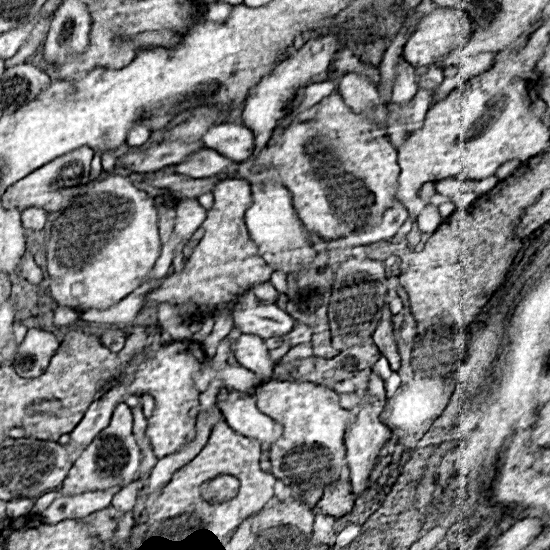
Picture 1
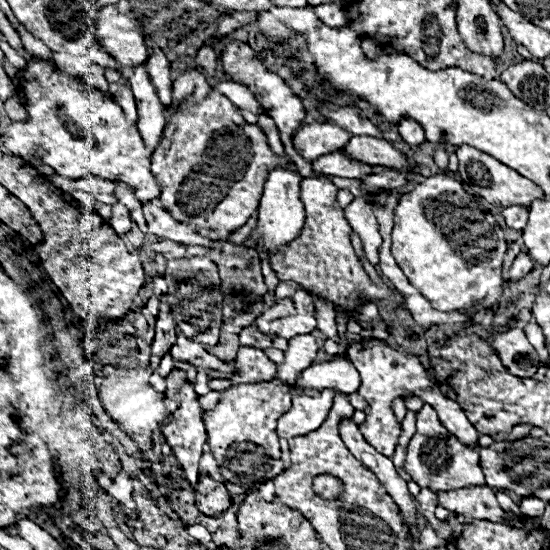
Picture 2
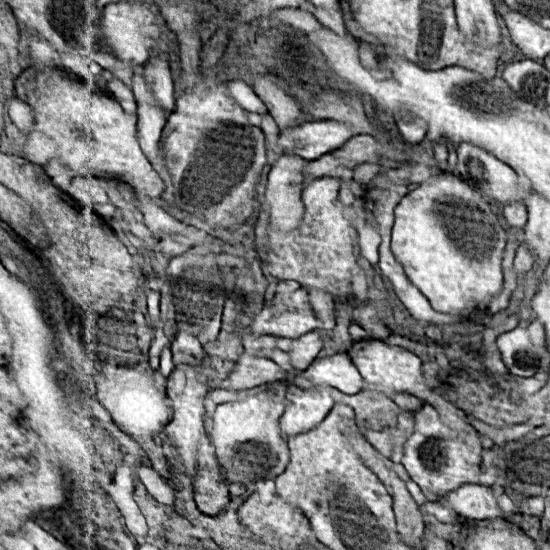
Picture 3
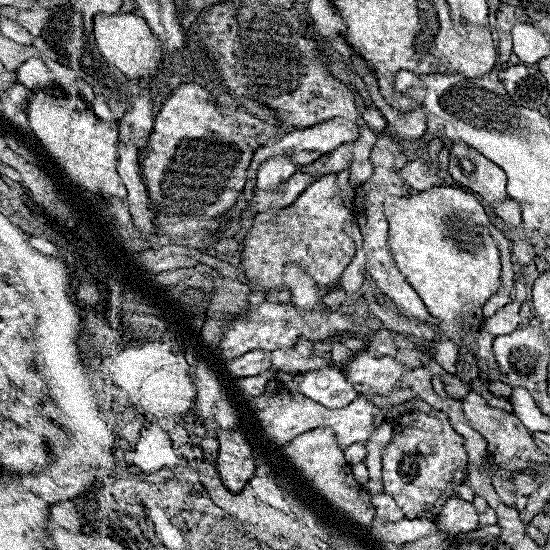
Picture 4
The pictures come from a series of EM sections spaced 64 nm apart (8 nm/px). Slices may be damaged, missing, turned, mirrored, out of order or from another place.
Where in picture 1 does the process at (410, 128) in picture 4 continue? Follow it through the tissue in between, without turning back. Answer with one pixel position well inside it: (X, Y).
(139, 136)

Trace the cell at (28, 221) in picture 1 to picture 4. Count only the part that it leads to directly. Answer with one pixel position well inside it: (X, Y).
(509, 211)

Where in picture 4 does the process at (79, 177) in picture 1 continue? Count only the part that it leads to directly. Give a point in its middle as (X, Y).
(470, 168)

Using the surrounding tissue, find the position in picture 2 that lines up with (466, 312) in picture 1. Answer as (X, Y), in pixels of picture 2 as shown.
(83, 312)

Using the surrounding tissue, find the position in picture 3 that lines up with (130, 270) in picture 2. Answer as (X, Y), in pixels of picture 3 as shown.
(130, 270)

